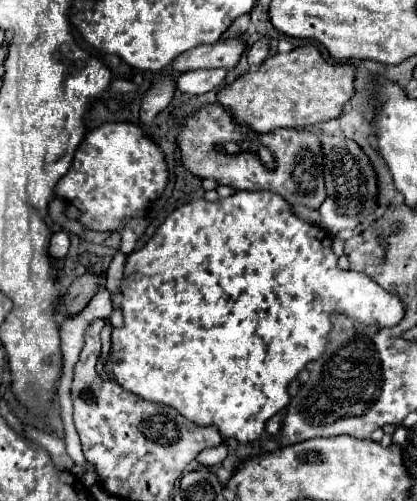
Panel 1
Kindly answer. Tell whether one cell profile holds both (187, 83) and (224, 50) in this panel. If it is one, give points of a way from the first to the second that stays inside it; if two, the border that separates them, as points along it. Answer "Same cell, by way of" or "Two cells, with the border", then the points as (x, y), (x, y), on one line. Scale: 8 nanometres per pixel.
Two cells, with the border (175, 74), (183, 74), (196, 70), (211, 70), (216, 68), (223, 68), (229, 71)

